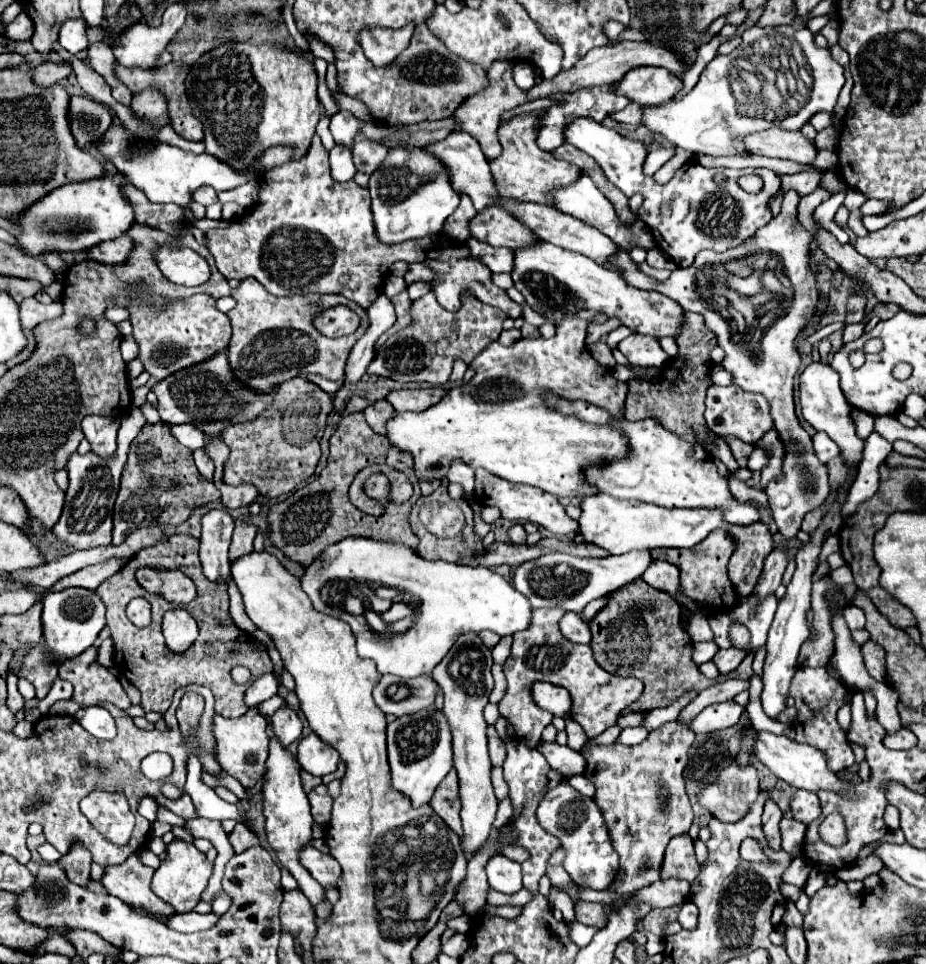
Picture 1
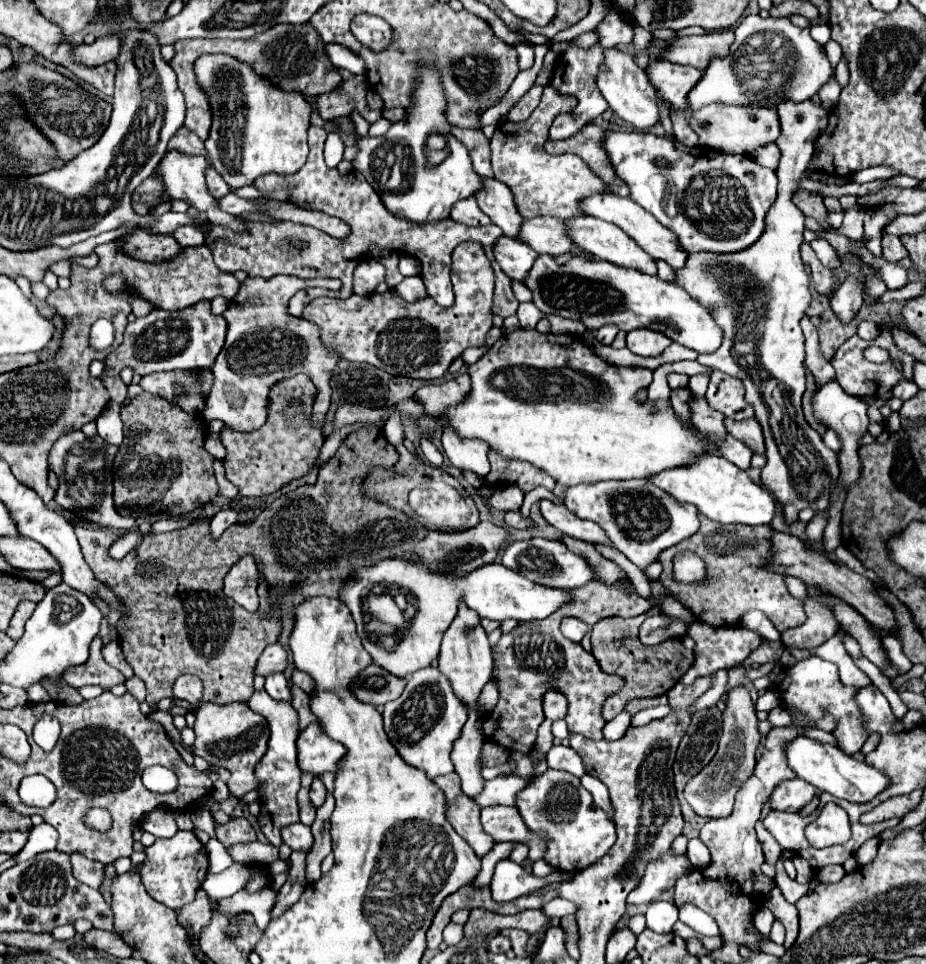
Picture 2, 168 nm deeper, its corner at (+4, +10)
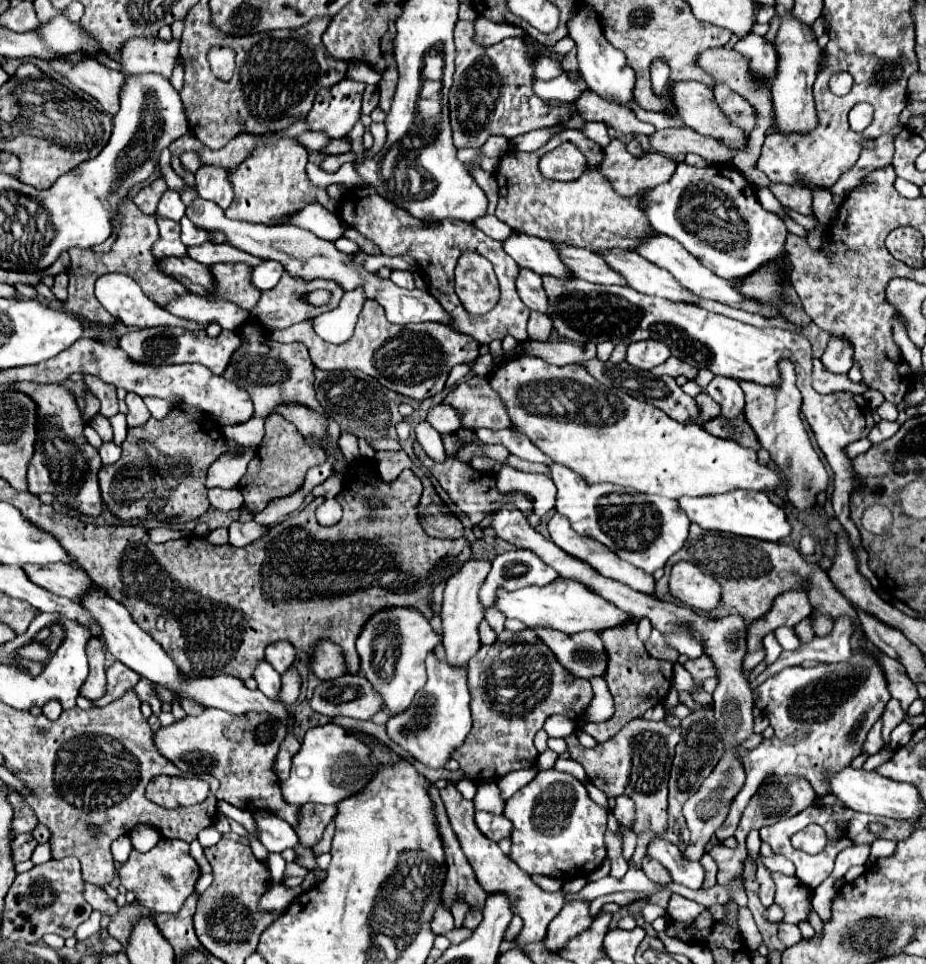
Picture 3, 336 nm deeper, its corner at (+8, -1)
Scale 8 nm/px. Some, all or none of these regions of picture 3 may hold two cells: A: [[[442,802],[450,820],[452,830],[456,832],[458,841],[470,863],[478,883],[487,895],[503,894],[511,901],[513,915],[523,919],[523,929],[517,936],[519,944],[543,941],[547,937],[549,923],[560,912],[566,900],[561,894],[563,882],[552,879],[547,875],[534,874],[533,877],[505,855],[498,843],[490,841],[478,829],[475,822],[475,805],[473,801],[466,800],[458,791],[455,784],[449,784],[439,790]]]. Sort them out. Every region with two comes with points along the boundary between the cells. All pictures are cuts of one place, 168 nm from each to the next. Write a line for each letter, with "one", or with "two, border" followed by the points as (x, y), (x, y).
A: two, border (532, 877), (546, 891), (560, 890)

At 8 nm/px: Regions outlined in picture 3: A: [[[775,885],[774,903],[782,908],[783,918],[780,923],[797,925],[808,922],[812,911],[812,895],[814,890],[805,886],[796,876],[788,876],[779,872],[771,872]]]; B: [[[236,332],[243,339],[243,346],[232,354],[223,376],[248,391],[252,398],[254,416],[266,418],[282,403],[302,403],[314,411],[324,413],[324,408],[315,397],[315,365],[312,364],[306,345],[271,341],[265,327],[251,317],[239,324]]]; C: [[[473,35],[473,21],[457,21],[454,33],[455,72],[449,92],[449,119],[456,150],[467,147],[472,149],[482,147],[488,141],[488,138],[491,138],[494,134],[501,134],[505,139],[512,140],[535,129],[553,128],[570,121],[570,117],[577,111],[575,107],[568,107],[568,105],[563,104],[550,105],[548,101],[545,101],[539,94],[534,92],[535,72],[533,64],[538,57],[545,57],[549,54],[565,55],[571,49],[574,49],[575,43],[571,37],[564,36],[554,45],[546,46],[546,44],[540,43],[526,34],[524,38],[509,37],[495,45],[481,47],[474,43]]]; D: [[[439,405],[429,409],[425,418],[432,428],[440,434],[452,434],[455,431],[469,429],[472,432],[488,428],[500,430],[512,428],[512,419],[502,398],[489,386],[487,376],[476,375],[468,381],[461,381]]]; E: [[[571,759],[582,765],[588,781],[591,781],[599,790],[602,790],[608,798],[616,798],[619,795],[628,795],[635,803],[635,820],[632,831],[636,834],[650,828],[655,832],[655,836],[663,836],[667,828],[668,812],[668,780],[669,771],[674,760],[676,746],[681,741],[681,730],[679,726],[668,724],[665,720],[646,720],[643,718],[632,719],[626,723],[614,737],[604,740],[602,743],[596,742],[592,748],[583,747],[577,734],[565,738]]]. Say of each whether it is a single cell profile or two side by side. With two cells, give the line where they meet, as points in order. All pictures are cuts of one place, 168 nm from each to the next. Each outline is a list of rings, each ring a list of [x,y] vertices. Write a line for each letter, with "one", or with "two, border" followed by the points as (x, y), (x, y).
A: one
B: one
C: one
D: two, border (443, 402), (452, 405), (458, 411), (461, 424), (464, 427)
E: one

